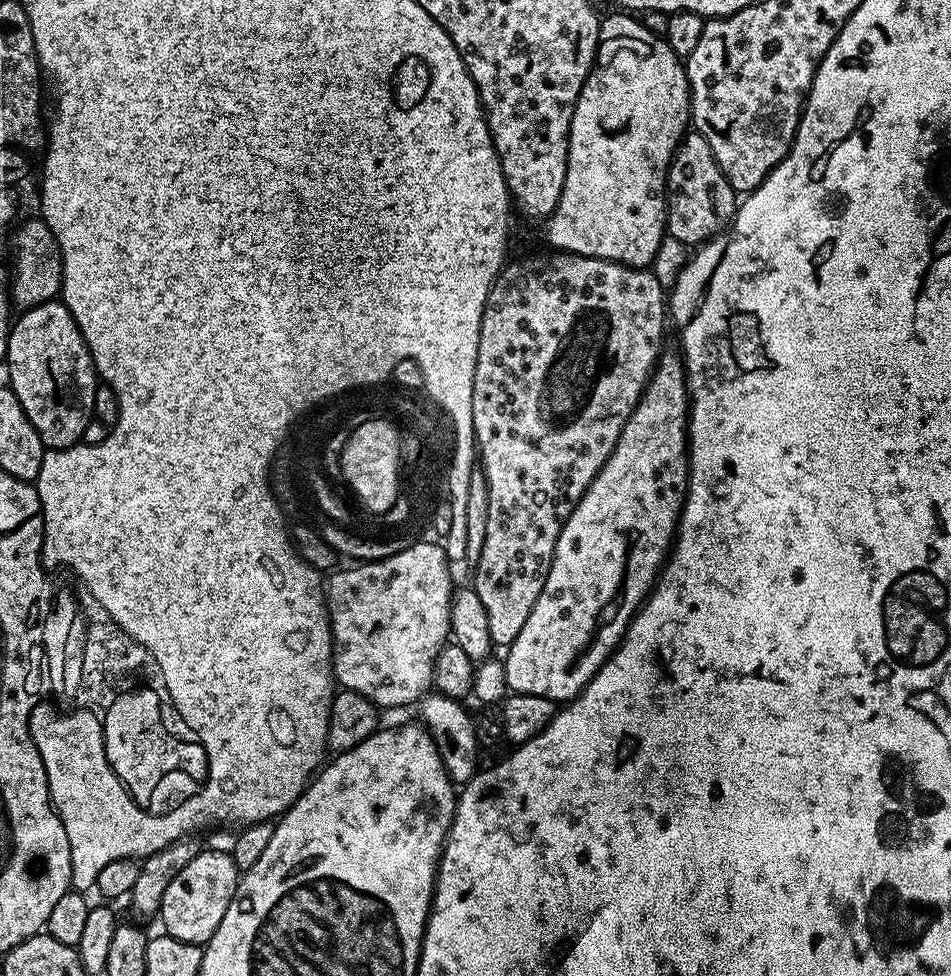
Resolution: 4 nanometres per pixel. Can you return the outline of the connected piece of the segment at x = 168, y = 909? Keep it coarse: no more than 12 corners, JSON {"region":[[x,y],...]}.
{"region":[[201,850],[162,894],[163,931],[207,944],[241,875]]}

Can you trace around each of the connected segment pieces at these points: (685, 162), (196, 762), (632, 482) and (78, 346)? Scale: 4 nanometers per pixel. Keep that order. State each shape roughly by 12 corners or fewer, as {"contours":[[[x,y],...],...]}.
{"contours":[[[685,131],[668,166],[666,232],[719,236],[738,194],[710,142]],[[151,693],[112,708],[104,749],[132,801],[172,768],[204,772]],[[657,360],[503,657],[573,700],[670,555],[684,361]],[[59,299],[23,309],[7,383],[45,449],[94,420],[96,367]]]}

